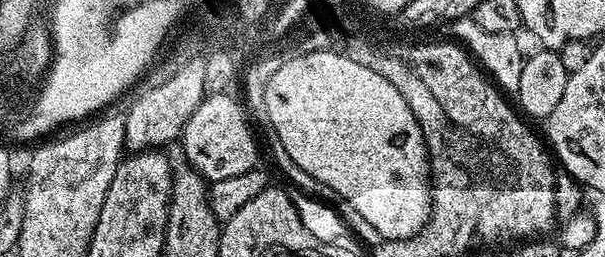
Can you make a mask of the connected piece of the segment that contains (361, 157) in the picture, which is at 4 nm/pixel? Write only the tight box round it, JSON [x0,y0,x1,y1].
[264,49,433,241]

